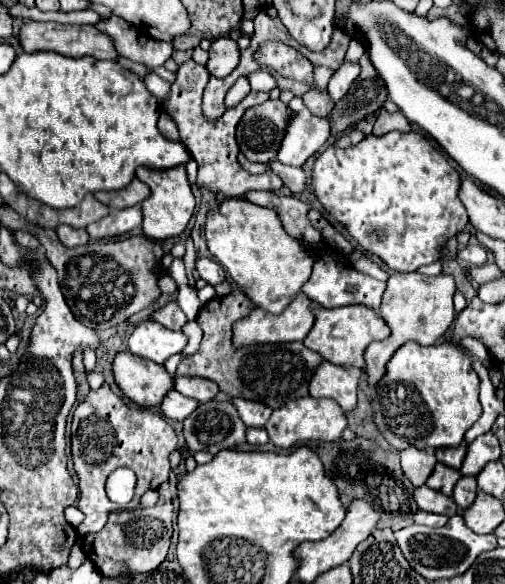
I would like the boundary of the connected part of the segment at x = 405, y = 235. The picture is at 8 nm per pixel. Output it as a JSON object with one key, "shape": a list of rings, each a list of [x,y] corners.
{"shape":[[[389,132],[385,136],[373,136],[369,134],[363,142],[359,142],[357,146],[351,146],[351,148],[337,148],[337,146],[327,146],[319,158],[315,160],[315,166],[313,166],[313,190],[319,198],[319,202],[323,204],[323,208],[337,220],[341,222],[347,232],[357,240],[357,244],[371,256],[379,256],[391,270],[395,272],[415,272],[419,266],[423,264],[431,264],[435,260],[439,260],[439,250],[441,246],[451,238],[451,236],[457,236],[459,232],[463,232],[463,228],[467,226],[467,210],[465,206],[461,204],[461,200],[457,198],[457,192],[459,192],[459,172],[447,162],[447,158],[435,150],[435,146],[419,132]]]}

